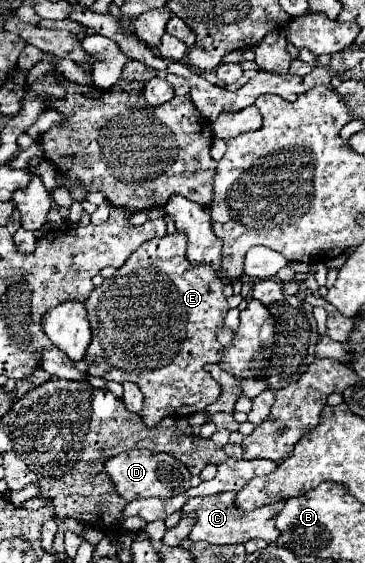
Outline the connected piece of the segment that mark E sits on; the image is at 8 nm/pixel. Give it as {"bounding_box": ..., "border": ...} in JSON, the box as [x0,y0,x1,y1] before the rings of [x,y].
{"bounding_box":[83,232,229,426],"border":[[[181,232],[143,242],[111,278],[105,278],[103,284],[91,292],[85,302],[93,330],[93,340],[83,358],[87,374],[113,382],[137,384],[145,396],[139,414],[147,426],[155,426],[165,416],[189,418],[211,406],[221,394],[221,386],[205,366],[221,360],[223,346],[217,340],[217,332],[223,326],[229,304],[217,272],[209,264],[191,264],[185,256],[185,244],[187,238]]]}

